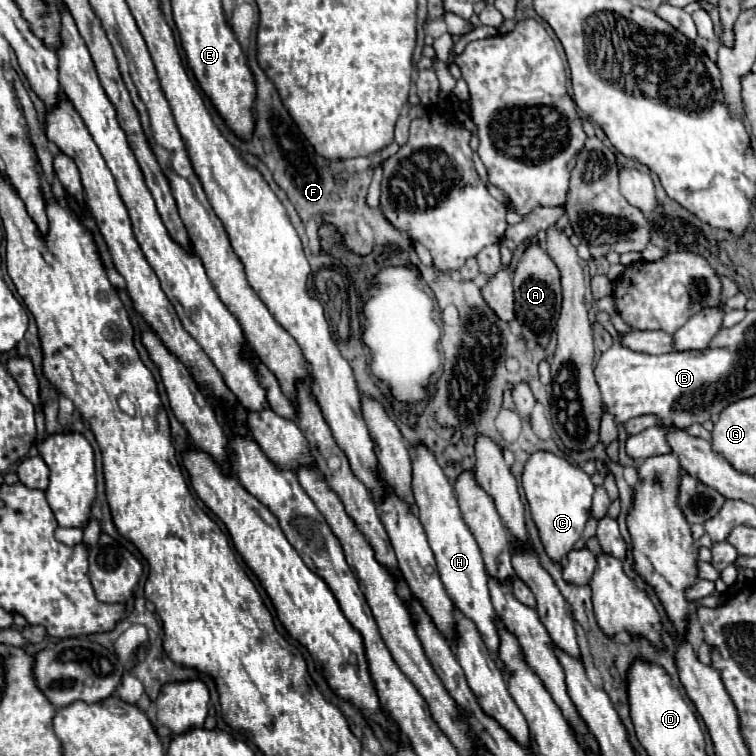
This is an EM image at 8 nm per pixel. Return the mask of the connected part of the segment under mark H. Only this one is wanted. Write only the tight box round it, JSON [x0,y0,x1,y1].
[413,446,499,656]

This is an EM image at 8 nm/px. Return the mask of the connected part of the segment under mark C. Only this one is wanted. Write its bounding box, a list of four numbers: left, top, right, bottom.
[523,452,595,562]

